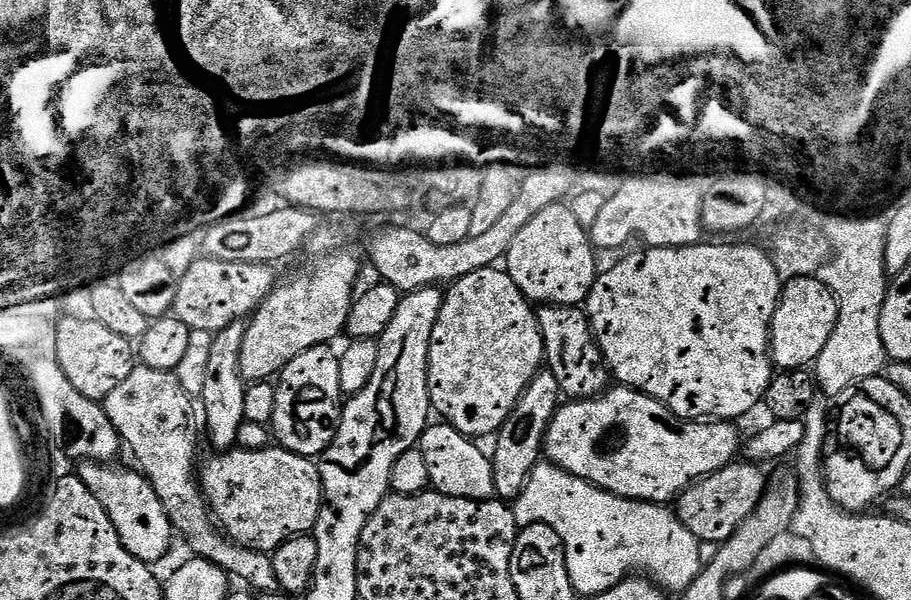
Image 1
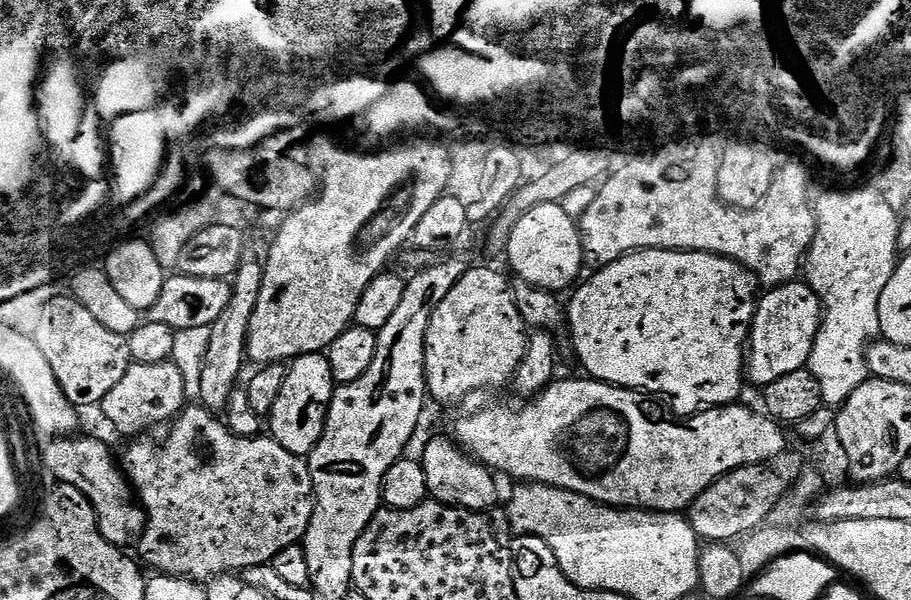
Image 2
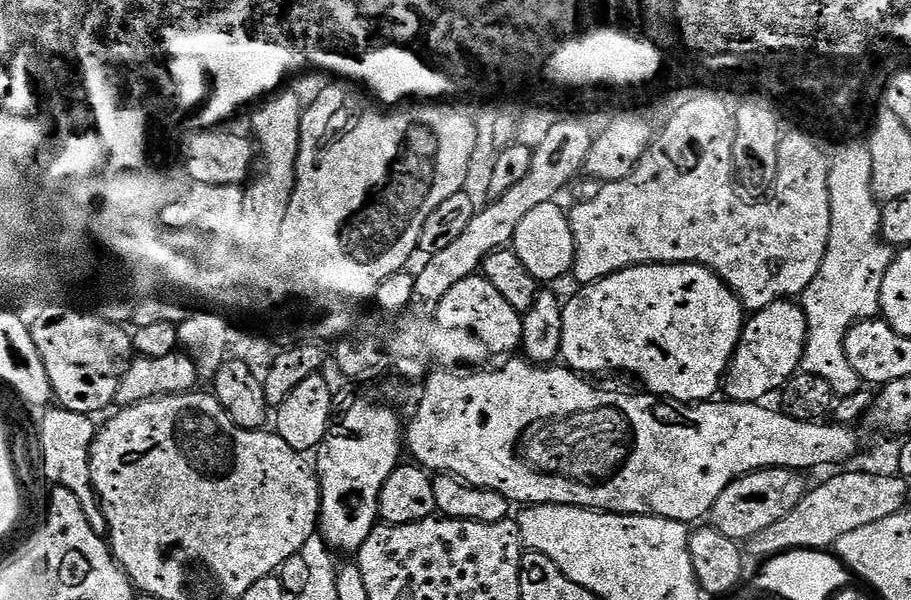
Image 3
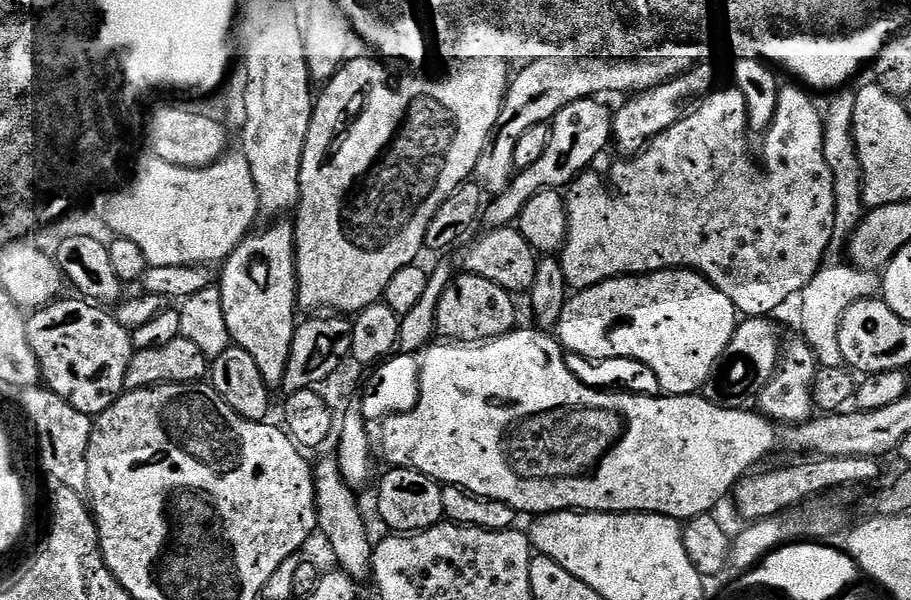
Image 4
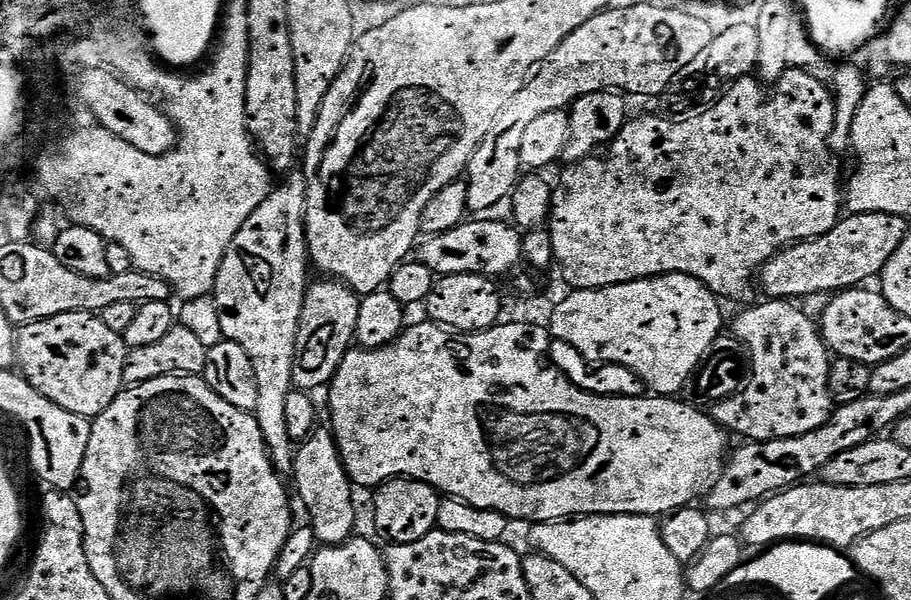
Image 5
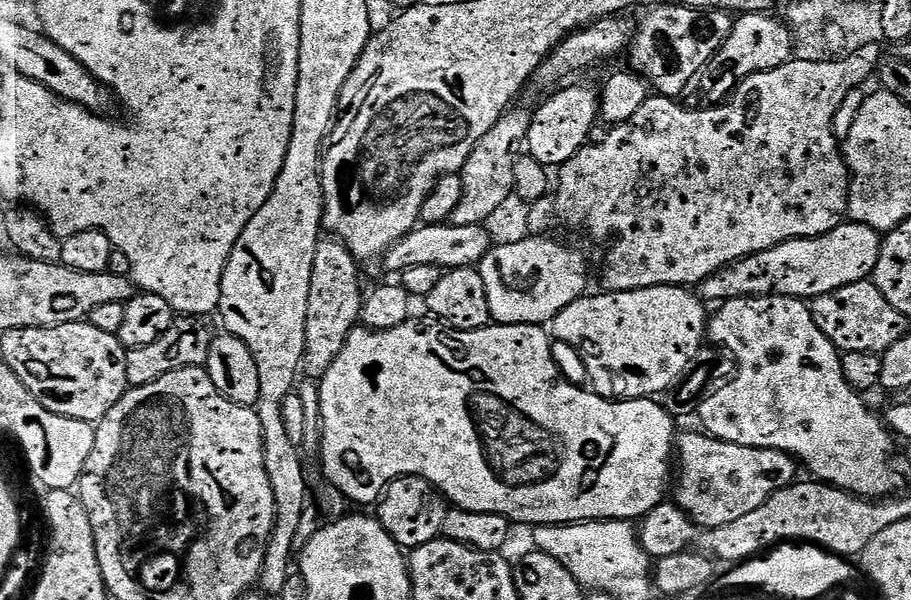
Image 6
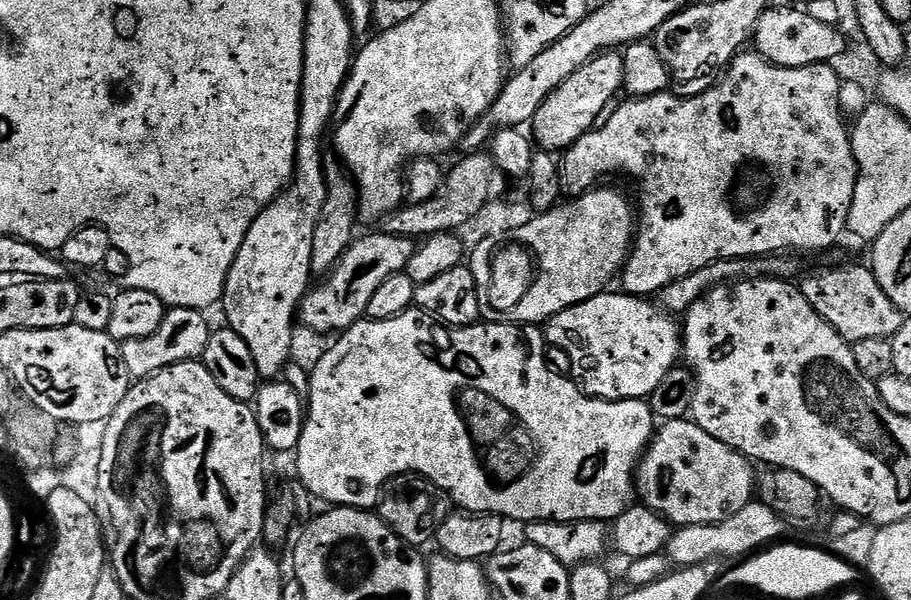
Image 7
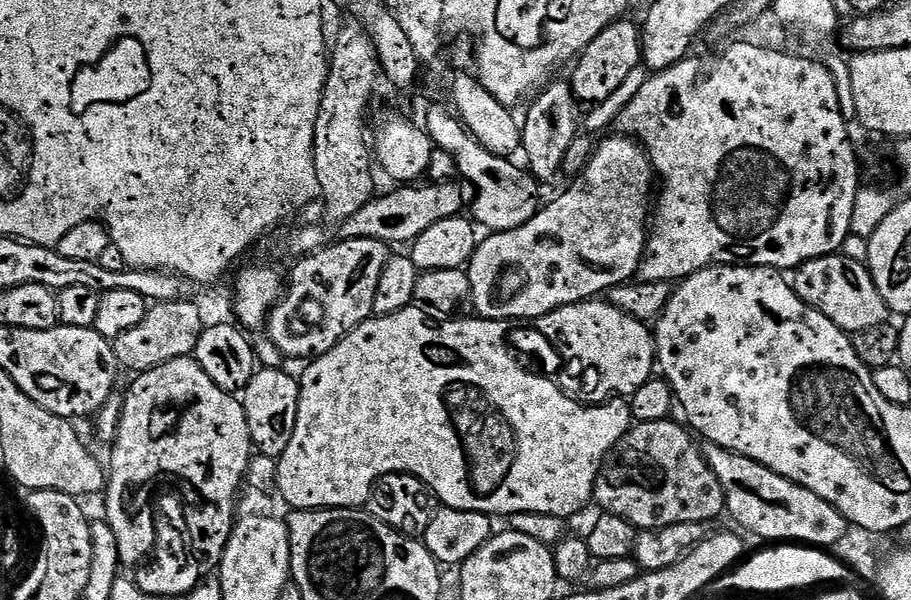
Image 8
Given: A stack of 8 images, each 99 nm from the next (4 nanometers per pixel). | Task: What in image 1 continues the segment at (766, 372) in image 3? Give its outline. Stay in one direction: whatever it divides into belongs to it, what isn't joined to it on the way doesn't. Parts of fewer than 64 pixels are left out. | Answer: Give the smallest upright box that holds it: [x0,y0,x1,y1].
[770,276,838,370]

